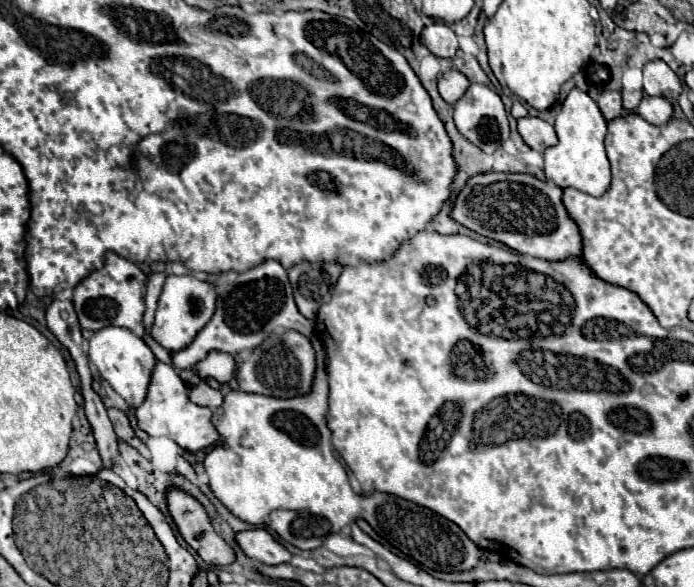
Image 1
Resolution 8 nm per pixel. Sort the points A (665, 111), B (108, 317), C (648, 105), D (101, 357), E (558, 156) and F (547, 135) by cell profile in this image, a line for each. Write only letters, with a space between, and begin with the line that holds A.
A C
B
D
E
F

